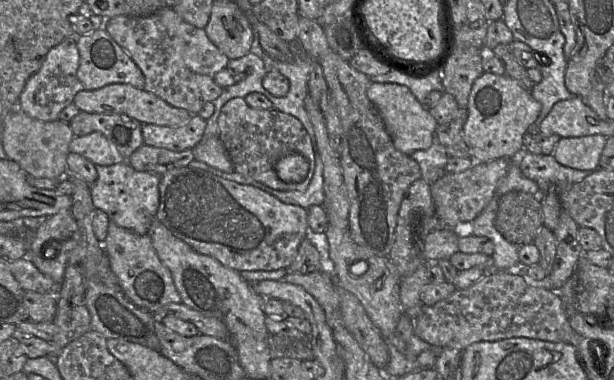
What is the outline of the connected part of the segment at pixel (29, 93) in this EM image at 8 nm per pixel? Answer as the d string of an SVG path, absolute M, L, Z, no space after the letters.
M75 38L66 39L52 48L40 70L27 81L19 97L17 110L43 122L59 120L62 110L73 104L76 94L83 90L77 77L79 63L80 56Z

